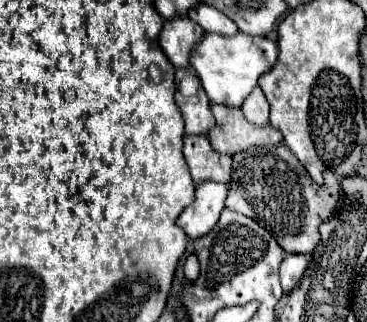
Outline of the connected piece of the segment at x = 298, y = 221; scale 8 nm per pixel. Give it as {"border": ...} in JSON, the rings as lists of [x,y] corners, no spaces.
{"border":[[[254,145],[232,155],[232,179],[226,207],[254,219],[264,227],[286,253],[312,255],[320,241],[318,225],[326,221],[340,203],[340,179],[324,171],[324,183],[314,183],[294,153],[284,145]]]}

